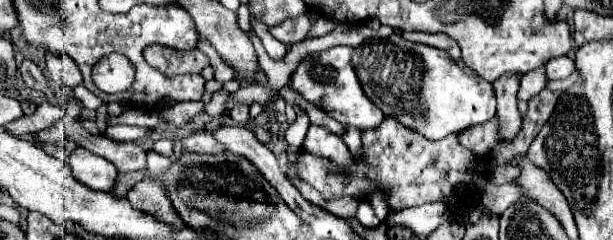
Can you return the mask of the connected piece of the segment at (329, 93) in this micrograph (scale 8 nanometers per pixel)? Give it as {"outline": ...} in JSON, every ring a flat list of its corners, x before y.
{"outline":[[332,46,330,50,308,56,292,72,288,88,292,88,304,100,316,104,330,118,334,118,346,126,358,128,360,132,374,130,384,120,384,114,362,92,362,86,350,64,350,58,352,58,352,46]]}

